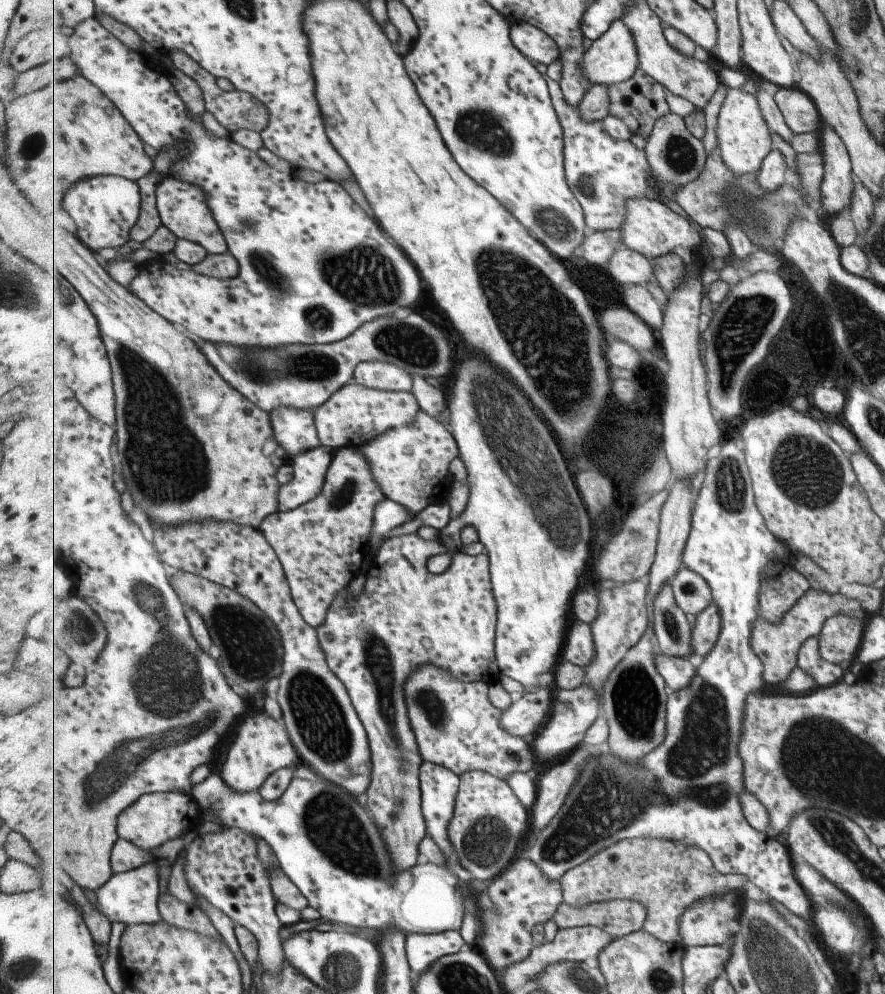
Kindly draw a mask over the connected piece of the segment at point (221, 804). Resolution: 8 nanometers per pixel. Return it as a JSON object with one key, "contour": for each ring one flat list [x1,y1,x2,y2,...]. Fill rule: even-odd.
{"contour":[[214,771,207,781,195,785,192,792,193,798,197,800,201,808,207,811,211,809,220,818,220,822,225,826,225,828,238,827,244,829,246,832,252,833,269,843,279,864,281,864,281,868,283,868,284,872,289,876,289,879,296,884,296,886,301,890,301,893,308,899,310,907,317,910,317,912,321,914,321,917,325,918,325,920,329,920,331,924,339,926,345,924,357,928,361,928,361,926,370,928,394,927,395,929,400,929,405,932,405,934,407,934,406,950,410,960,410,966,412,967,415,976,419,976,424,971,427,971,437,960,448,955,459,953,466,948,465,940,463,940,461,932,458,931,461,930,461,926,463,926,463,916,465,916,465,895,469,894,467,905,473,904,473,900,475,900,475,898,471,898,471,896,473,896,473,891,468,889,468,884,461,882,461,880,459,880,459,878,457,878,457,876,447,868,446,861,445,868,436,866,435,864,426,863,417,864,411,869,398,869,392,860,387,844,382,836,382,830,378,827,376,820,367,809,364,800,351,795,341,786,325,779,321,782,321,780,300,780,295,777,289,786,289,789,286,791,286,794,283,794,282,798,275,801,269,801,263,798,259,791,255,793,239,793,229,789,220,778,220,774]]}

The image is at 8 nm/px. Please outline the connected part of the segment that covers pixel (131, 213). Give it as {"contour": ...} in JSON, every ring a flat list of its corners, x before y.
{"contour":[[118,175,88,177,74,185,65,196,63,219,74,229,74,233,95,254,97,250,112,248,118,250,132,239,132,230,137,225,142,211,142,188,137,181]]}

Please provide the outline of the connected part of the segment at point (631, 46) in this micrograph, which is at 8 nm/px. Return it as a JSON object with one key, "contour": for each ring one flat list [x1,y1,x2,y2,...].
{"contour":[[620,19,615,20,610,30,597,41,593,42,582,61,582,76,593,85,611,87,629,81,640,68,637,43,627,27]]}

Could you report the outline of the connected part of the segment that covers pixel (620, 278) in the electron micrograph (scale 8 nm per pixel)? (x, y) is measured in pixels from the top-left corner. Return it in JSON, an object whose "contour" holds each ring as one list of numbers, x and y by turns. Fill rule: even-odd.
{"contour":[[624,246,610,259,609,272,623,287,655,280,653,260]]}

